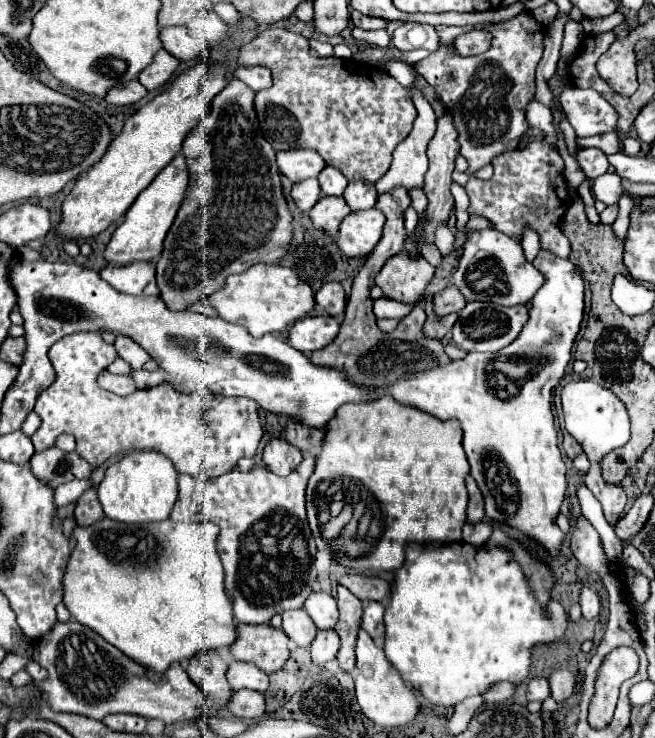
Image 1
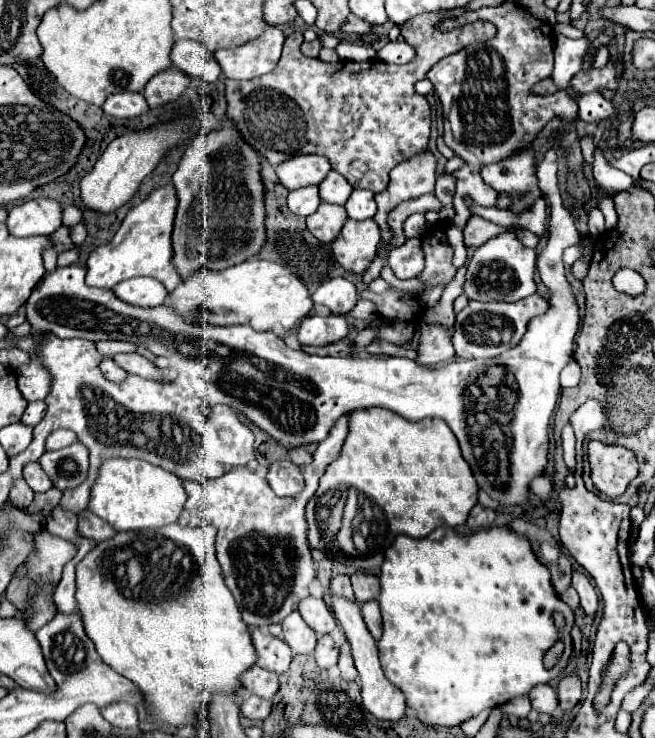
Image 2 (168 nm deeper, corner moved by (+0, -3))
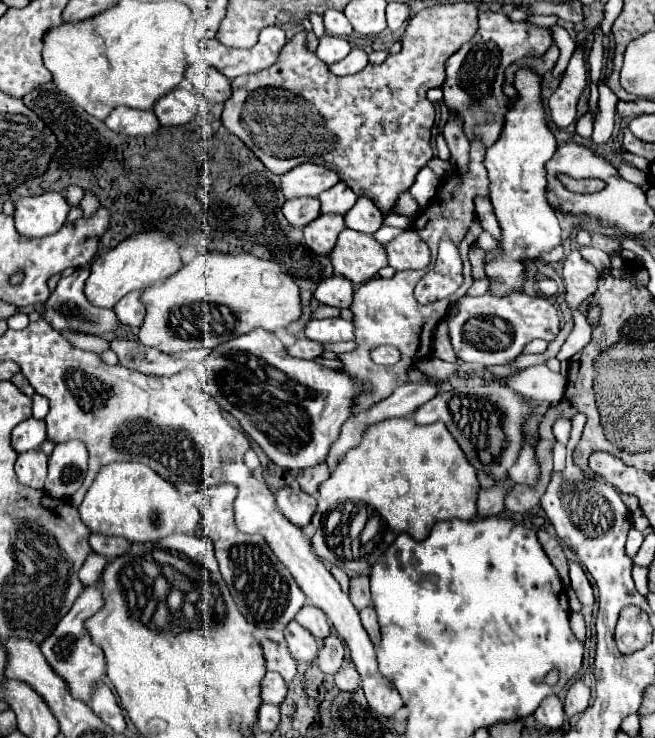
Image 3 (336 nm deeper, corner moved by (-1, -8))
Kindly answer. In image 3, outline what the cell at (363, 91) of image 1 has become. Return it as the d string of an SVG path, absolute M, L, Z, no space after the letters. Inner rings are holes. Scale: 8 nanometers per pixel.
M454 2L454 4L434 4L430 8L420 10L416 16L410 18L406 32L402 34L402 52L388 56L382 64L368 64L364 70L360 70L358 74L352 76L334 76L330 74L328 66L312 52L308 52L306 48L306 32L298 32L292 40L286 42L286 46L282 48L276 64L272 64L270 68L266 68L264 72L258 74L250 74L250 76L240 76L236 80L232 80L232 96L224 102L224 112L222 112L222 124L228 128L228 132L232 132L234 136L238 136L254 154L256 158L274 174L284 174L292 168L296 168L302 162L312 162L312 164L322 164L332 168L338 178L342 182L346 182L348 188L352 188L358 196L366 196L370 198L384 214L394 206L396 196L402 194L404 190L408 190L414 184L416 174L432 160L432 146L430 146L430 132L432 132L432 124L434 124L434 104L426 98L426 90L440 86L444 80L444 62L462 48L462 44L466 44L468 40L472 40L472 36L478 32L478 10L480 10L480 2Z

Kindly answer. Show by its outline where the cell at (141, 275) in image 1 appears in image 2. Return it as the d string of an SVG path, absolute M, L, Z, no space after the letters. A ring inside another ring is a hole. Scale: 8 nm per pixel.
M135 277L119 283L115 289L115 295L135 307L157 307L163 305L163 299L167 297L167 289L153 277Z

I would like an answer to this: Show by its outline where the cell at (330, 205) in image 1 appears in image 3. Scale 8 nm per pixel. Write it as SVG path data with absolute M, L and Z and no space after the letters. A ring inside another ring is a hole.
M322 214L316 220L312 220L304 228L304 240L308 248L316 254L330 254L332 248L336 246L338 234L346 228L344 216L328 216Z

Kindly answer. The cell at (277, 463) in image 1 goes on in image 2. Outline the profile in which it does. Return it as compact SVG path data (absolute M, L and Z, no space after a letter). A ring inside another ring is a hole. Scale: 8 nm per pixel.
M291 461L273 463L269 467L267 481L269 481L271 489L275 491L275 495L279 495L279 497L295 497L305 487L301 469L295 467L295 463L291 463Z

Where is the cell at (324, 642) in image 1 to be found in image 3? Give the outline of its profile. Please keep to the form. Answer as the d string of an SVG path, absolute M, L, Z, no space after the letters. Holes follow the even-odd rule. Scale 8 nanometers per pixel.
M330 634L322 648L318 650L318 658L316 658L316 664L322 672L326 674L336 674L344 662L344 656L346 656L346 646L344 642L336 636L336 634Z

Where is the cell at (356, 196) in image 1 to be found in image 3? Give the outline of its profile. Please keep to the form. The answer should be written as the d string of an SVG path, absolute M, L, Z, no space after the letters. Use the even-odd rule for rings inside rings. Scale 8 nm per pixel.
M358 198L354 208L350 208L344 214L344 218L346 218L348 228L358 230L358 232L370 232L370 234L374 234L384 222L382 212L368 198Z

